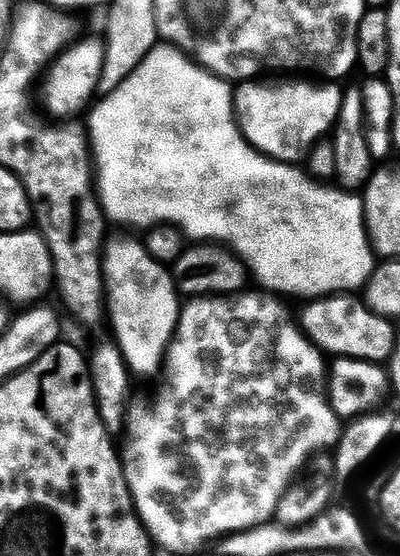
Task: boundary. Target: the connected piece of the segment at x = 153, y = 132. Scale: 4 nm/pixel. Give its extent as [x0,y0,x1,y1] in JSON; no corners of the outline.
[87,44,375,300]

